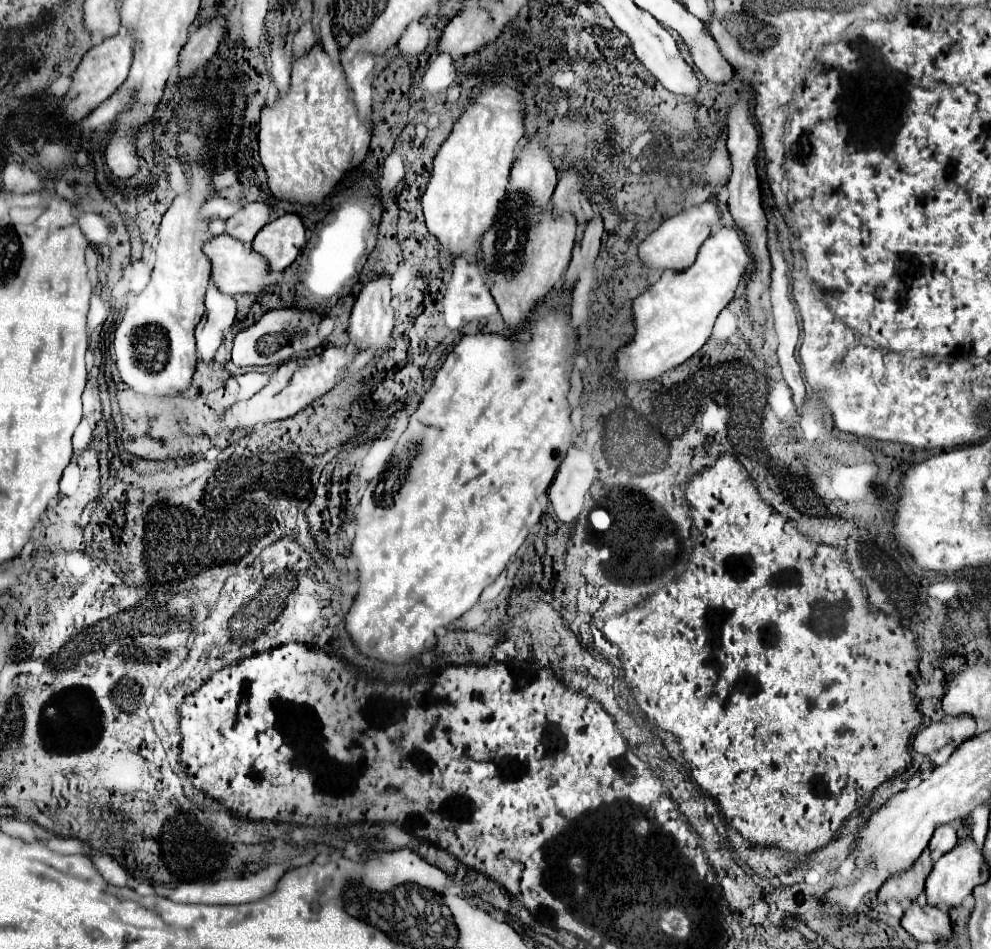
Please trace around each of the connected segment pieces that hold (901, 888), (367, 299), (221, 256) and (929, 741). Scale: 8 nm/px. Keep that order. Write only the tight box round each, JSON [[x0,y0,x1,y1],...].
[[879,849,933,901],[349,275,395,355],[205,235,277,295],[913,715,975,755]]

